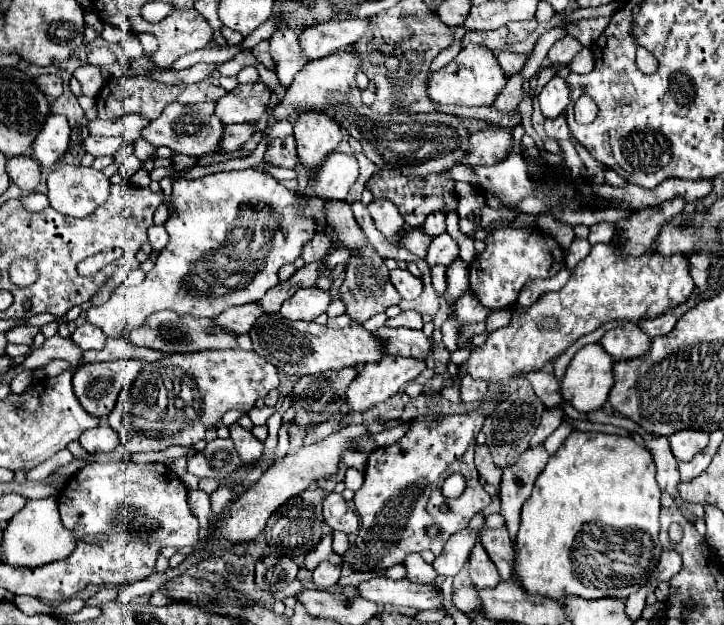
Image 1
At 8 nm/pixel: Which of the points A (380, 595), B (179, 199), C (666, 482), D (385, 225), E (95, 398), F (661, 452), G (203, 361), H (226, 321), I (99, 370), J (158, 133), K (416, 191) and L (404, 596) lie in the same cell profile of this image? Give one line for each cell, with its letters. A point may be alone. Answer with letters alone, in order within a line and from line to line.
A L
B
C F
D
E I
G
H
J
K

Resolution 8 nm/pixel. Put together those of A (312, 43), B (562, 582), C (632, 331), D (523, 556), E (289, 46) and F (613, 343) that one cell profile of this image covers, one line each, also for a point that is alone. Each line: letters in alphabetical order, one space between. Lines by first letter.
A
B D
C F
E

